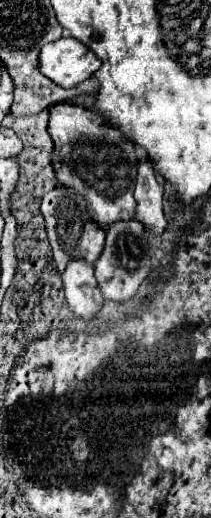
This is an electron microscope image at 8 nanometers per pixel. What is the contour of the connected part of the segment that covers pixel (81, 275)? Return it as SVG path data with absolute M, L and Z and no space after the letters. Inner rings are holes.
M74 259L72 263L68 263L66 271L60 277L64 281L70 311L82 317L84 321L92 321L104 305L104 297L94 277L94 267Z

